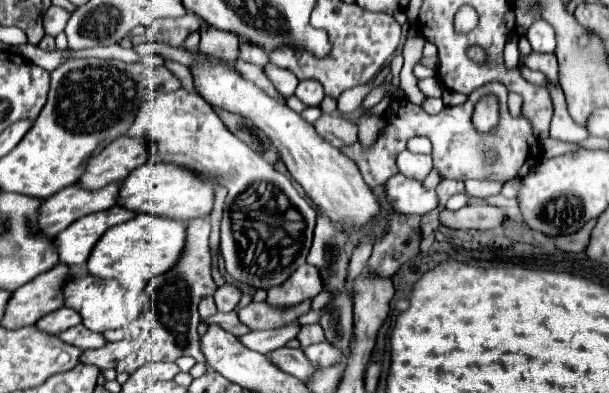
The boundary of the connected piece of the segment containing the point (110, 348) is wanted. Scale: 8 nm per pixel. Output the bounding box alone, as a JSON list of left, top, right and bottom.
[81,340,133,368]

